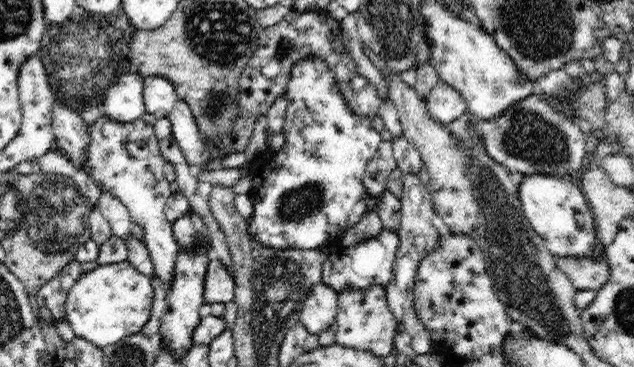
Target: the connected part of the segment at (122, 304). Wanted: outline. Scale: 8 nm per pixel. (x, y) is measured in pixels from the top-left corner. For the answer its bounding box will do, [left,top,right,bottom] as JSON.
[63,260,153,349]

